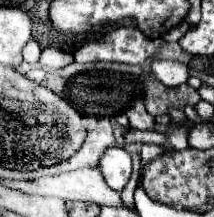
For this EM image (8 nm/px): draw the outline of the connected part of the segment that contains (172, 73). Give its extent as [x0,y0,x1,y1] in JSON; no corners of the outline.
[150,59,188,87]

